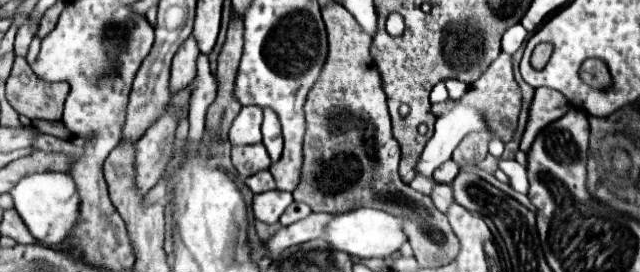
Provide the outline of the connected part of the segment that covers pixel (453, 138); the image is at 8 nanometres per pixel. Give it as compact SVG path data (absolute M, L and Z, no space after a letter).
M455 105L449 109L443 117L435 123L435 133L427 141L419 161L417 161L417 175L431 177L433 171L451 159L453 149L459 145L459 141L471 133L471 131L485 131L483 115L469 107L469 105Z

